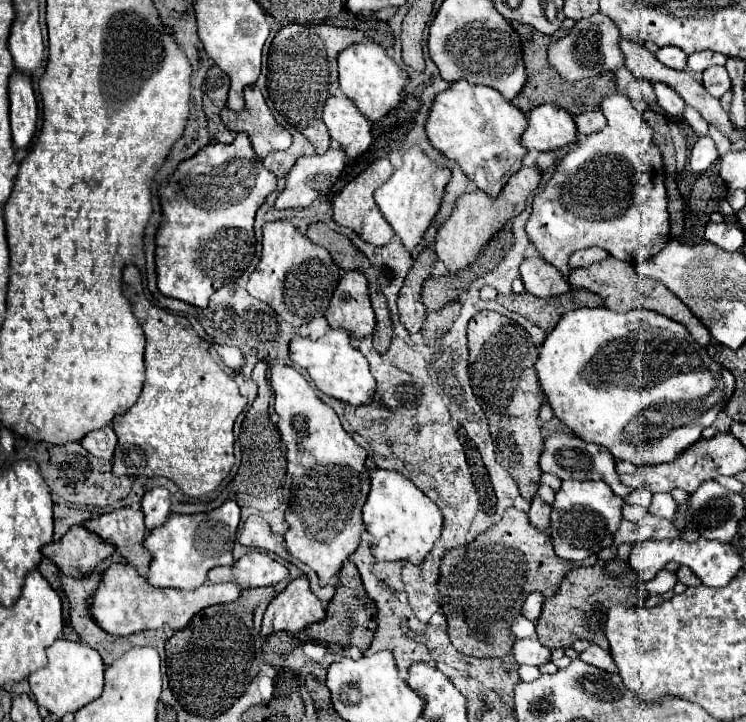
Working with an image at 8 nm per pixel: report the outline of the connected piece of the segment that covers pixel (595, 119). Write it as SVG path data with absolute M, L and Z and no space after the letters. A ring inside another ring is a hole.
M581 113L579 117L575 117L577 123L577 131L581 135L589 135L589 133L597 133L605 127L605 117L603 113Z

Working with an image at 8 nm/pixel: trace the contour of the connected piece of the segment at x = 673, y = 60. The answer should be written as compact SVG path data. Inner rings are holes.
M673 45L661 47L661 49L657 51L657 59L659 59L663 65L667 65L667 67L671 67L671 69L677 69L677 71L683 71L683 69L687 67L687 55L681 53L681 49L677 49L677 47L673 47Z

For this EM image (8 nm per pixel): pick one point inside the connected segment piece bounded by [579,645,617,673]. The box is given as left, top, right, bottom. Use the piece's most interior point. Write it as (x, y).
(595, 656)

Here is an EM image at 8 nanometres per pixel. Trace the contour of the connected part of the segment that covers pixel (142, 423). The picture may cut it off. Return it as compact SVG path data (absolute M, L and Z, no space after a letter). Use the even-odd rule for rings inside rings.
M127 265L123 271L123 293L131 303L139 325L143 327L147 345L145 345L145 369L147 379L137 403L125 413L113 419L113 431L117 433L117 449L113 457L113 475L127 477L155 477L163 475L171 479L185 495L201 497L219 487L219 483L229 475L233 467L233 423L237 415L245 409L247 399L239 395L235 379L225 373L201 347L201 339L183 315L175 315L153 305L139 287L139 269Z

